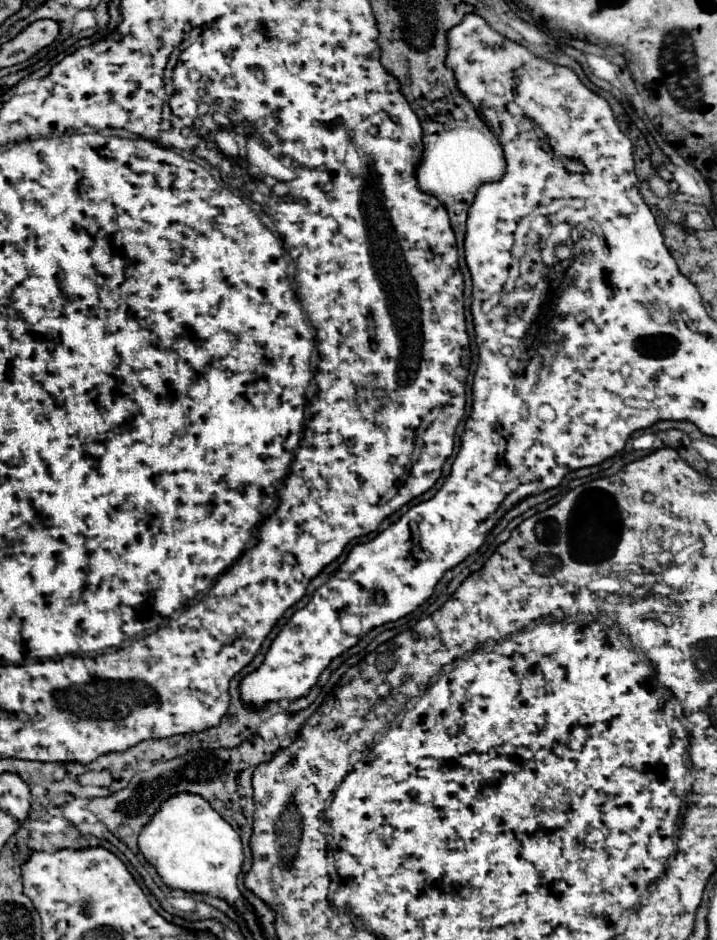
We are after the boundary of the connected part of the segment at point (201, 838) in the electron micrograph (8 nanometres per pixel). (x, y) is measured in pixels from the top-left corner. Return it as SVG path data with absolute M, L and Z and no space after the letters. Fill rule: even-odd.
M179 792L161 802L153 820L139 832L139 850L171 888L219 896L231 906L239 906L245 900L237 888L237 876L243 864L241 838L203 796Z

